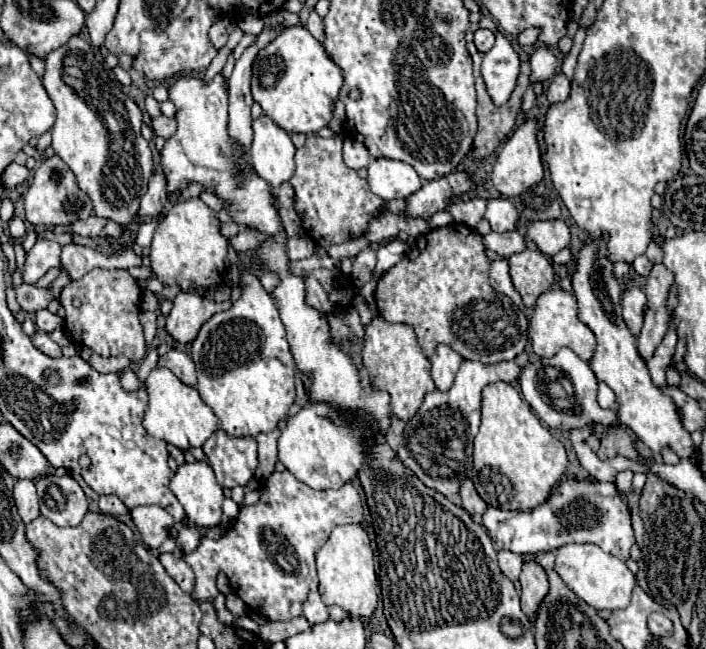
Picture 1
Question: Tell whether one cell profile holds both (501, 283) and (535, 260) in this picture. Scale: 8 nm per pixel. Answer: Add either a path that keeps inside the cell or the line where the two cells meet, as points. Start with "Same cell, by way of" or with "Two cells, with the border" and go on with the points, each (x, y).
Two cells, with the border (508, 259), (509, 273), (513, 285), (515, 286), (515, 289), (519, 292), (519, 295), (521, 295), (521, 299), (523, 300), (523, 308)

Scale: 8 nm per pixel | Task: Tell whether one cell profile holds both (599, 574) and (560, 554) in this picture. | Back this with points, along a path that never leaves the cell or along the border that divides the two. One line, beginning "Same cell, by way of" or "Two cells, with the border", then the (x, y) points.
Same cell, by way of (588, 569)

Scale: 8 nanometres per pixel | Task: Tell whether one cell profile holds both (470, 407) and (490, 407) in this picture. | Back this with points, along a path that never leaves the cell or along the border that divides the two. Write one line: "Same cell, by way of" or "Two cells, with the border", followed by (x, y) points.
Two cells, with the border (470, 478), (474, 467), (474, 440), (480, 427), (481, 395), (483, 389), (487, 385), (497, 383), (497, 381), (511, 383)

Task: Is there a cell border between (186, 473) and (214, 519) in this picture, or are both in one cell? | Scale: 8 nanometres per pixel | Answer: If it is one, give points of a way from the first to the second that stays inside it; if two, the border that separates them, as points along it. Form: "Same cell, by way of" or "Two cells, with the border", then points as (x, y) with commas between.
Same cell, by way of (213, 519)

